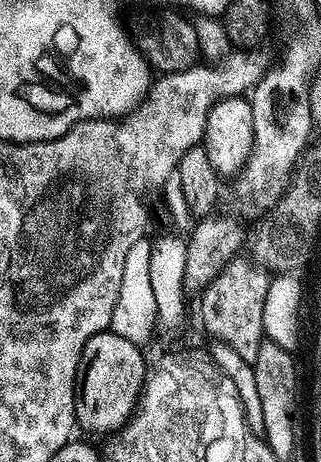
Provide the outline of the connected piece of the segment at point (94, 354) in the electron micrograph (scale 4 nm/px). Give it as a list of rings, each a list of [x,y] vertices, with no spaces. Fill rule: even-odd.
[[[112,331],[97,332],[84,346],[78,363],[78,373],[74,379],[76,400],[74,418],[79,429],[87,428],[90,432],[113,433],[125,425],[131,417],[142,395],[142,386],[146,382],[148,360],[142,357],[143,349],[137,344],[128,342],[128,338],[120,338],[120,334]]]

